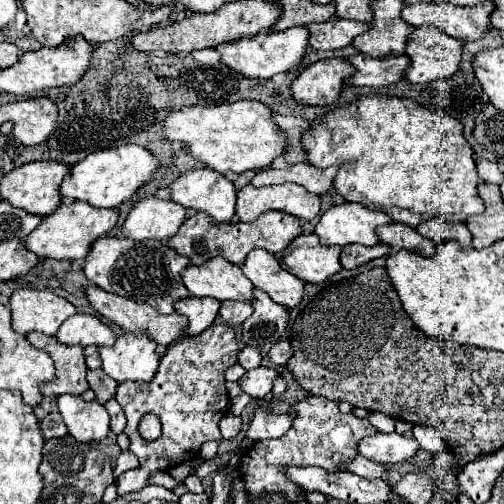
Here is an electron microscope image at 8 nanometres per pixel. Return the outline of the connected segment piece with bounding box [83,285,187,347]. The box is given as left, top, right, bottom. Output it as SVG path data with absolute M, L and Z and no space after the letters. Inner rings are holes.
M85 285L85 287L83 287L83 293L85 293L87 301L91 303L91 307L93 307L99 315L103 315L105 319L109 319L109 321L117 323L119 327L123 327L125 333L135 333L135 335L149 333L151 339L153 339L155 343L163 345L163 347L171 345L177 337L185 335L183 329L185 329L185 323L187 323L187 321L185 321L185 317L183 317L181 313L177 313L177 311L171 313L171 315L161 315L161 313L157 313L157 311L155 311L151 305L147 305L147 303L137 303L137 301L133 301L133 299L125 299L125 297L113 295L113 293L103 291L103 289L95 287L95 285Z

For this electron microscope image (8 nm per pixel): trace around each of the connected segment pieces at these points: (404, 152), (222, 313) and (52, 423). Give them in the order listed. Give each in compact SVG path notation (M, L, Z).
M365 95L357 101L335 107L319 117L321 123L311 123L309 131L301 137L301 147L307 153L307 161L315 167L337 167L333 179L335 191L345 201L357 201L373 211L387 213L393 221L417 227L435 215L445 217L451 223L463 223L467 217L483 213L483 201L477 195L477 167L473 161L473 149L463 137L463 125L441 109L427 109L411 99Z
M223 301L219 309L219 317L233 327L241 325L251 313L253 313L251 303L239 303L239 301Z
M59 411L49 413L49 415L41 421L41 431L43 431L43 437L45 437L45 439L67 435L67 425L63 423L63 419L61 419Z

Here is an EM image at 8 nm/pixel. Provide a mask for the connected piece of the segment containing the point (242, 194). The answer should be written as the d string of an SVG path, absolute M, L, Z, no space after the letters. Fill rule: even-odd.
M283 183L275 187L245 185L237 191L235 213L239 221L251 221L265 211L283 211L303 221L311 221L321 207L321 199L295 183Z

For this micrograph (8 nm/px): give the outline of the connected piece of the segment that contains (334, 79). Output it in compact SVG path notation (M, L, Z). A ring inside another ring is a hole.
M321 59L311 63L291 81L291 97L303 105L331 105L337 101L345 79L353 71L353 65L345 59Z

